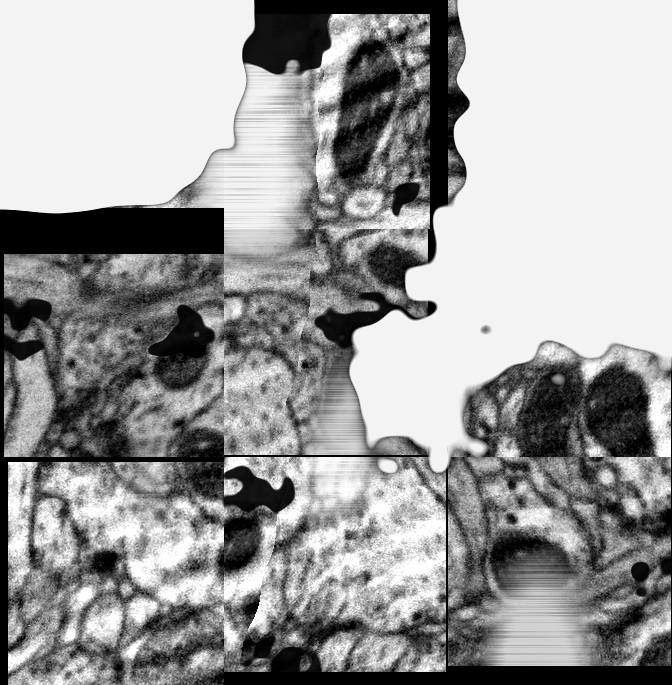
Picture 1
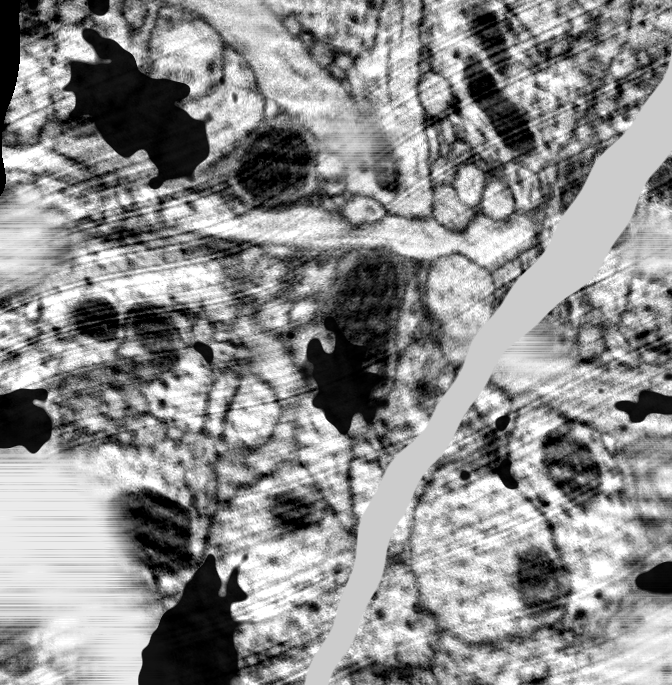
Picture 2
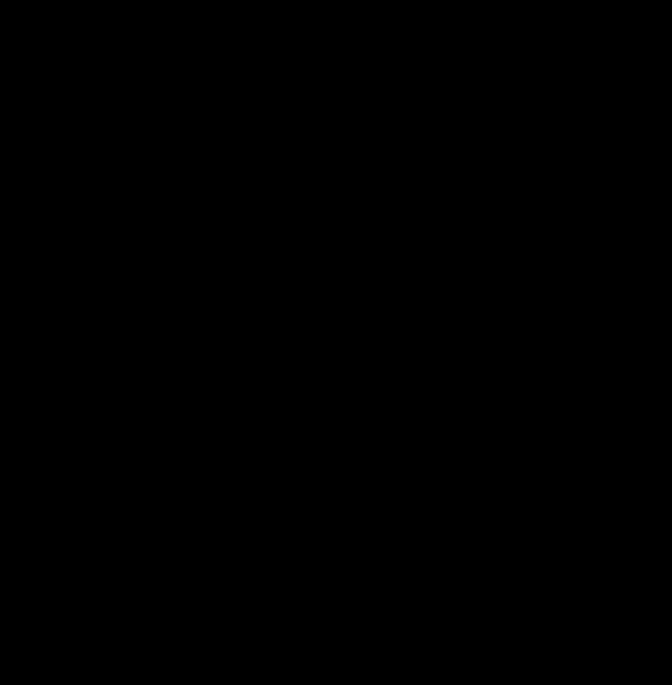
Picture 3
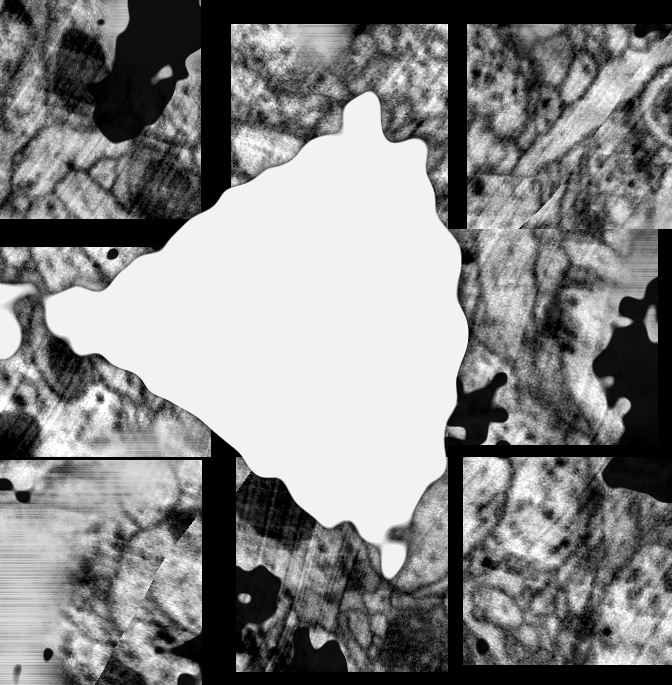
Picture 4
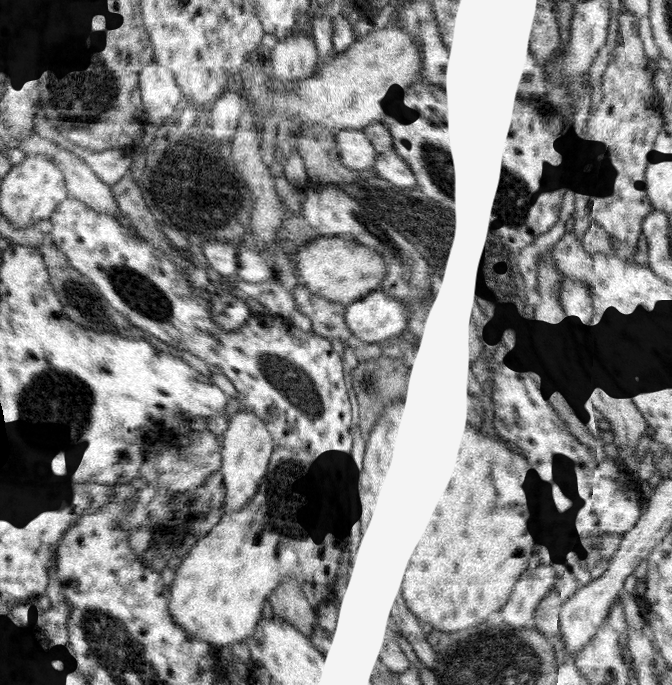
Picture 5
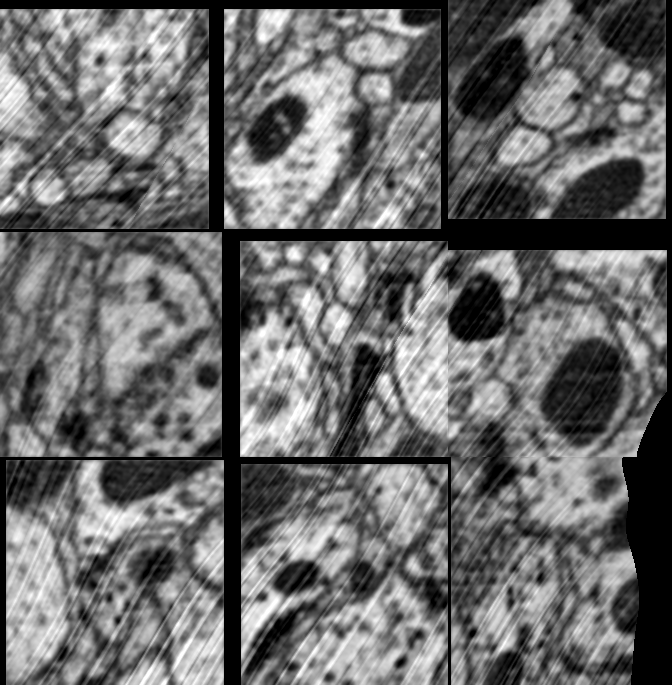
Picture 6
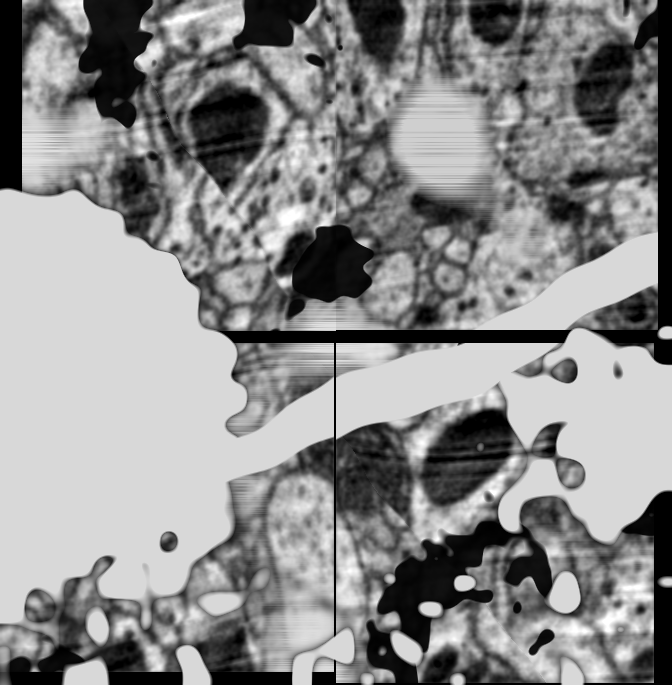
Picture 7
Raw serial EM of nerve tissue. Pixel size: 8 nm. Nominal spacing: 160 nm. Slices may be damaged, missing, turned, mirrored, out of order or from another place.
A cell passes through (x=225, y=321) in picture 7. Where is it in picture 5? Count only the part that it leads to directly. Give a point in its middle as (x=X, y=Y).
(x=575, y=299)

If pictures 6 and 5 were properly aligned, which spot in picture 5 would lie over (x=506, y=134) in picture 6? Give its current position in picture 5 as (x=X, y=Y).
(x=370, y=304)

